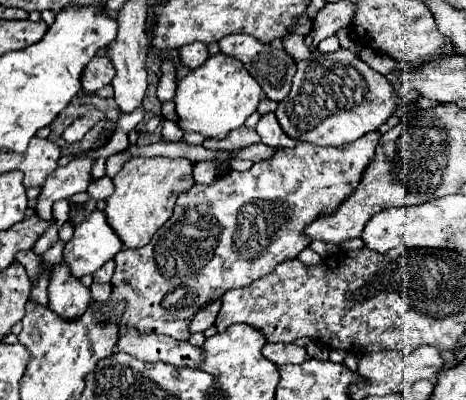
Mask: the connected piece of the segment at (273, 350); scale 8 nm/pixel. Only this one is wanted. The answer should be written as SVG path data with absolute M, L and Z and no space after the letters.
M266 344L262 348L262 354L274 362L276 366L282 364L302 364L308 360L308 354L304 348L296 346L296 344Z

